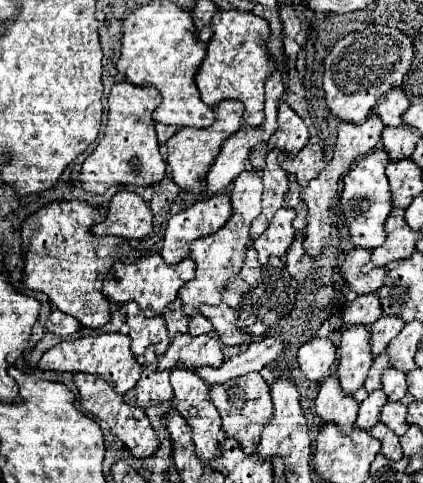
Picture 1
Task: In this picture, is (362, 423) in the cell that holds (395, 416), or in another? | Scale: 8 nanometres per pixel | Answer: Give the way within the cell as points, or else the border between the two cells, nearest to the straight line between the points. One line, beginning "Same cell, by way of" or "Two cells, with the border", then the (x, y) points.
Two cells, with the border (380, 420), (381, 409), (383, 408), (383, 405), (387, 403), (388, 400)

